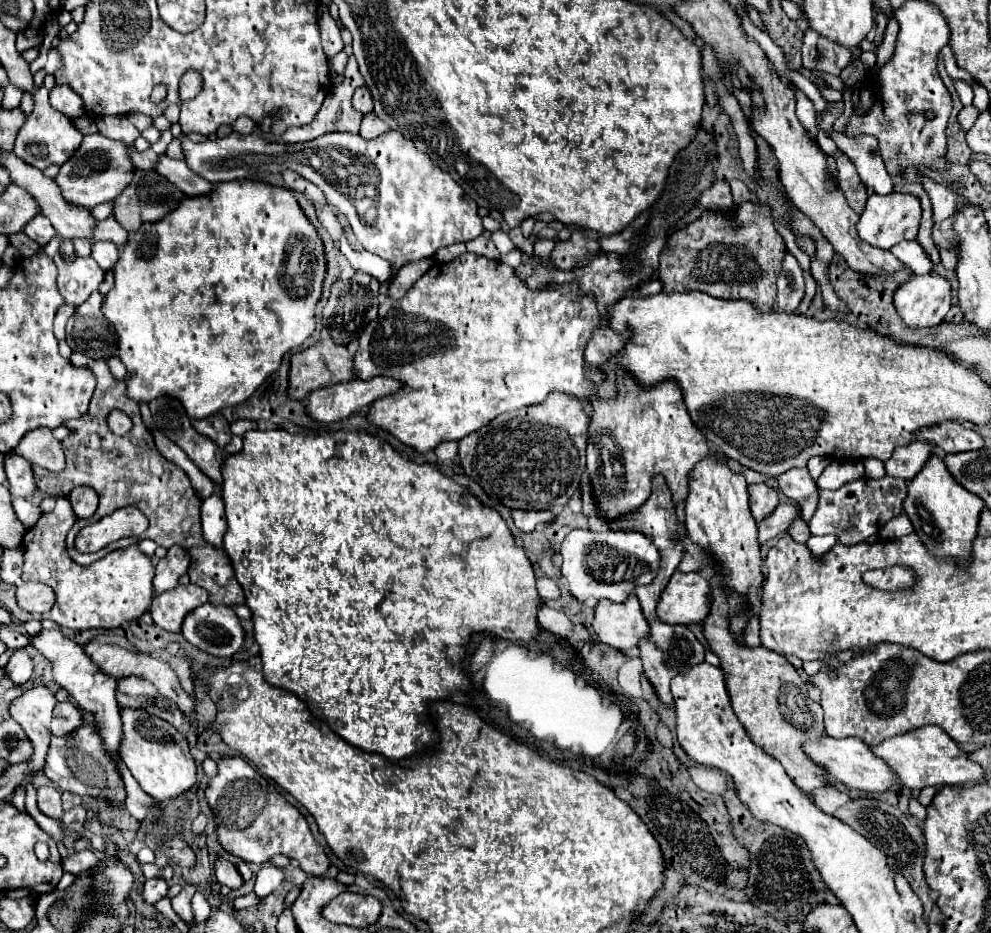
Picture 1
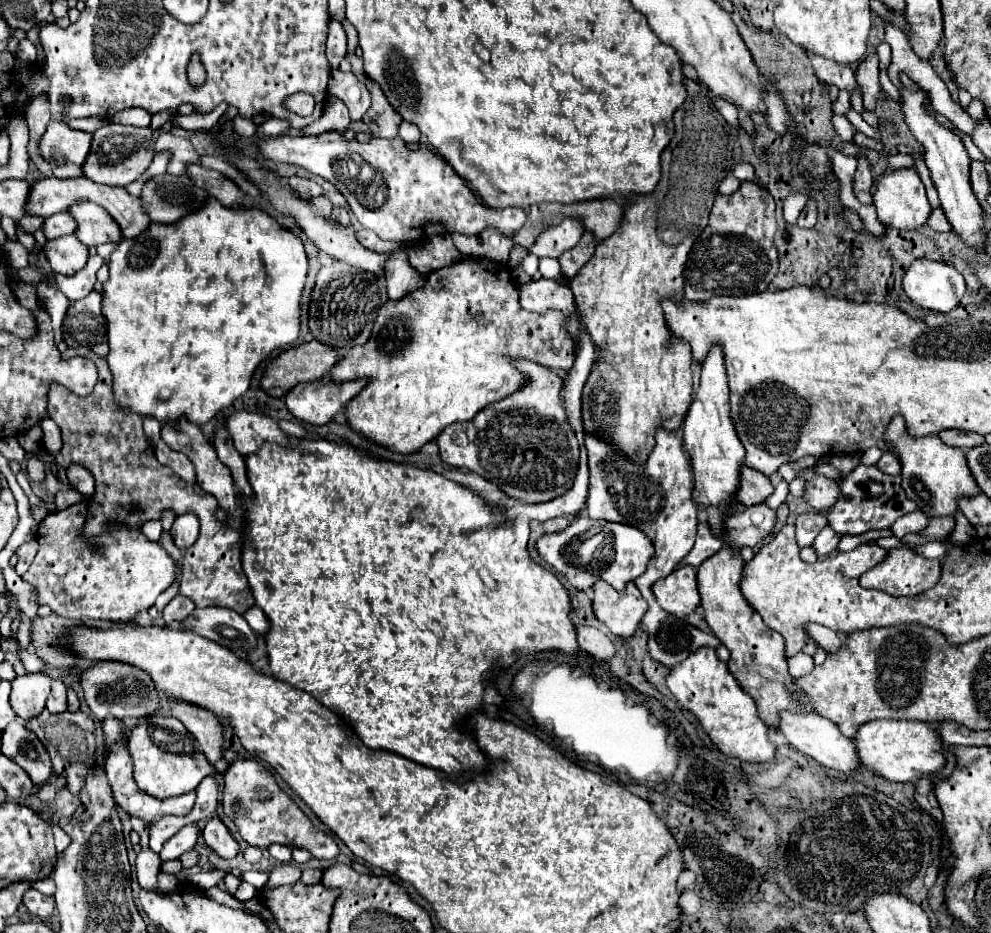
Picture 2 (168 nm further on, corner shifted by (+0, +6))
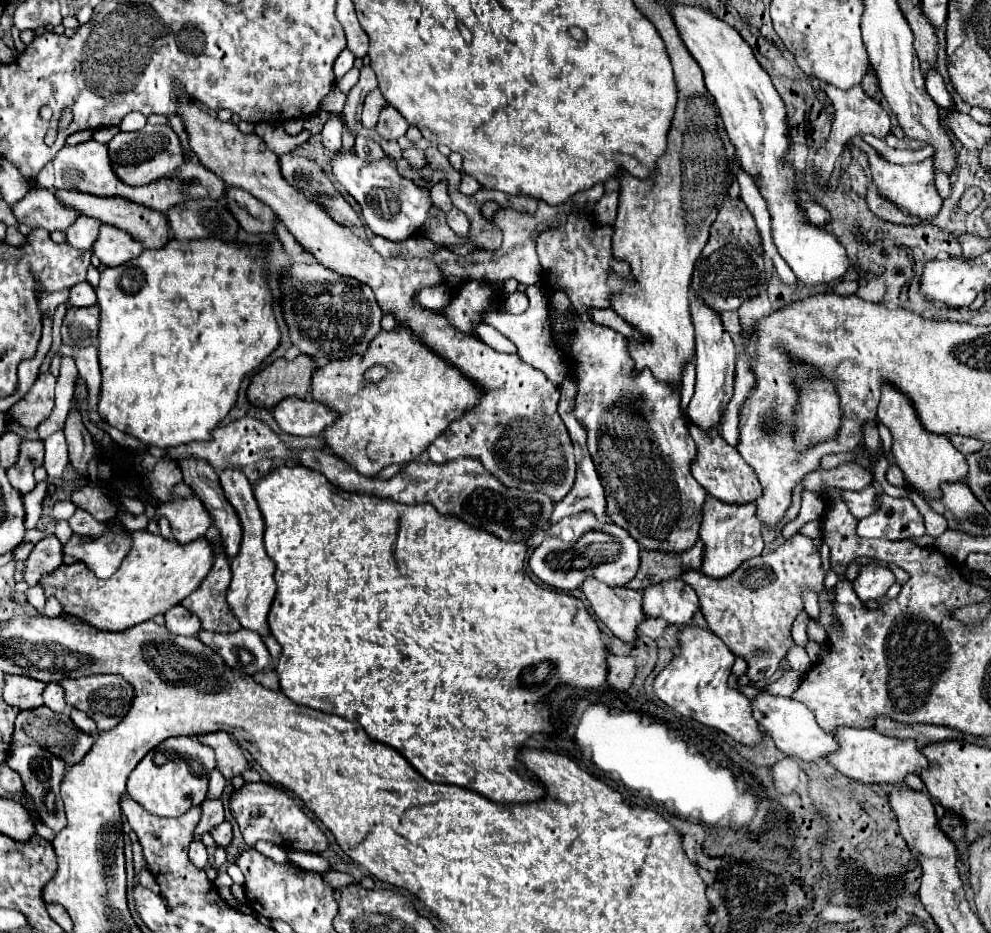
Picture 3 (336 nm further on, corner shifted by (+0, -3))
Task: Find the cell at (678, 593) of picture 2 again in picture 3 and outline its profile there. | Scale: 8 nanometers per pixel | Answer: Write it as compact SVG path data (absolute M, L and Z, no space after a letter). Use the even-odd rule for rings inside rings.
M683 579L663 581L643 591L643 611L649 617L663 617L667 623L685 625L697 609L697 595Z

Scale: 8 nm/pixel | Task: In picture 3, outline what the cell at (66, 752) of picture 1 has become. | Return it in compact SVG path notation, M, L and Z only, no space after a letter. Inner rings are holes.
M37 707L33 711L25 711L19 713L15 719L15 731L13 731L13 745L23 745L25 741L37 741L43 749L47 749L49 753L53 753L55 757L59 757L65 765L77 765L87 751L91 749L91 745L95 743L95 737L89 733L83 733L79 727L75 727L75 723L71 721L69 713L53 713L49 707Z

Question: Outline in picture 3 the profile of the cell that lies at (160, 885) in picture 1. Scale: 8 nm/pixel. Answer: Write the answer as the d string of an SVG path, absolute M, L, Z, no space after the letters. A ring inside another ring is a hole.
M205 799L201 803L201 809L203 809L203 815L201 815L199 825L195 827L193 841L201 841L201 835L203 833L207 833L213 827L217 827L219 823L223 823L223 803L221 803L221 799L215 799L215 801Z

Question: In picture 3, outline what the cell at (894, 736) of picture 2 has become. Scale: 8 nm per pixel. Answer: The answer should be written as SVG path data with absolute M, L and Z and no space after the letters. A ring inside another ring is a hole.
M841 727L835 733L835 739L839 743L839 751L831 753L827 761L839 769L845 777L861 781L865 785L905 785L905 777L915 773L921 775L923 769L929 767L927 757L923 755L921 747L913 739L895 739L887 737L883 733L877 733L875 729L853 729L853 727Z

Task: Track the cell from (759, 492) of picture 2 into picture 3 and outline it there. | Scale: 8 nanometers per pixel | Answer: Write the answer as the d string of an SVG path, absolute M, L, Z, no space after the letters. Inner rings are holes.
M695 425L689 427L689 433L697 445L697 457L691 465L691 473L711 497L723 503L731 503L731 505L755 503L761 497L763 489L755 471L743 461L743 457L737 453L735 447L731 447L719 433L713 433L713 437L707 439L705 433L701 433L701 429L697 429Z

